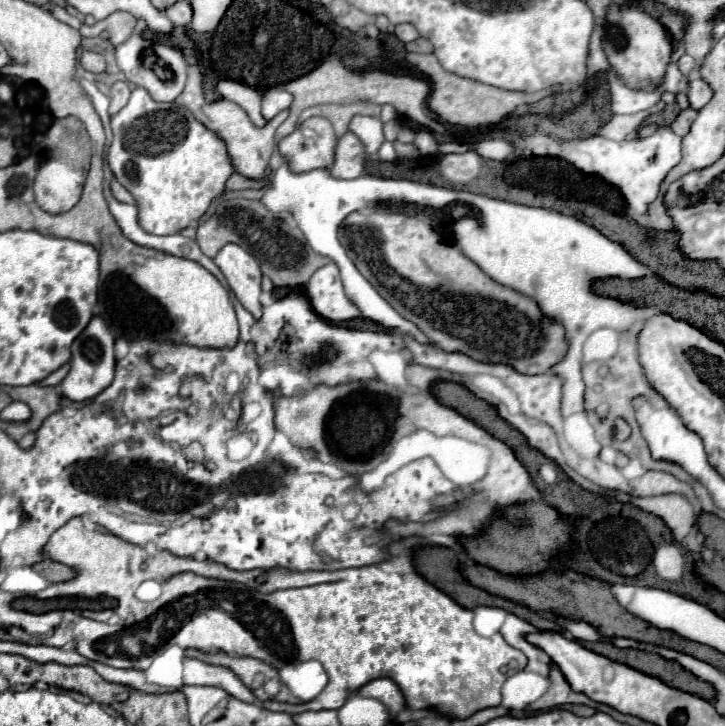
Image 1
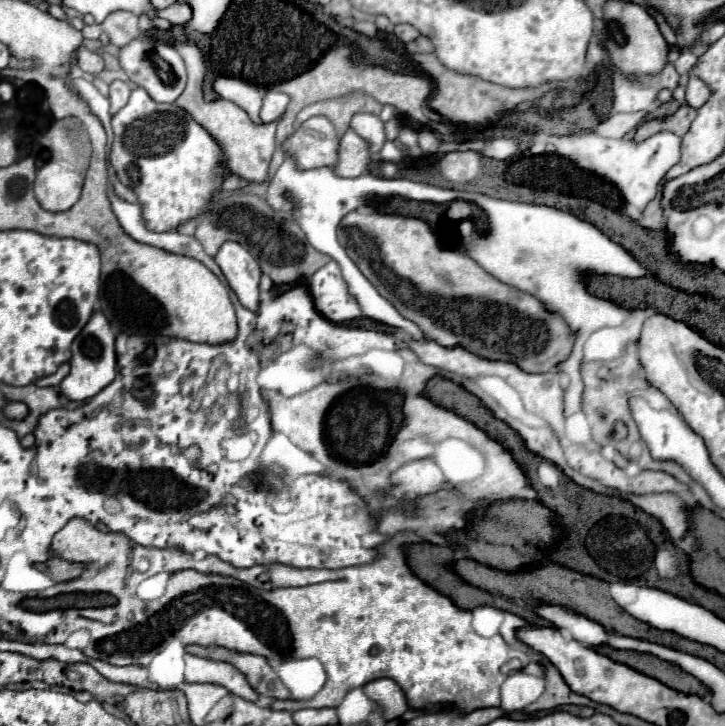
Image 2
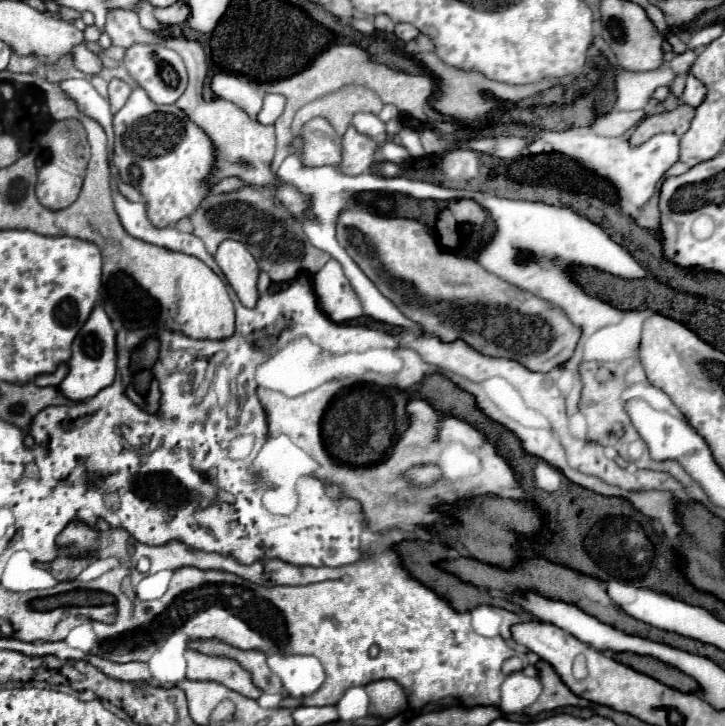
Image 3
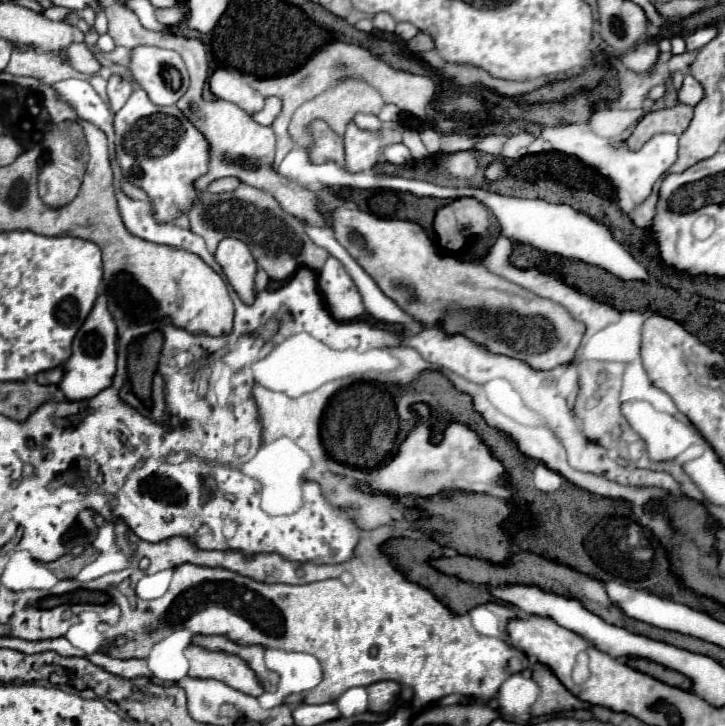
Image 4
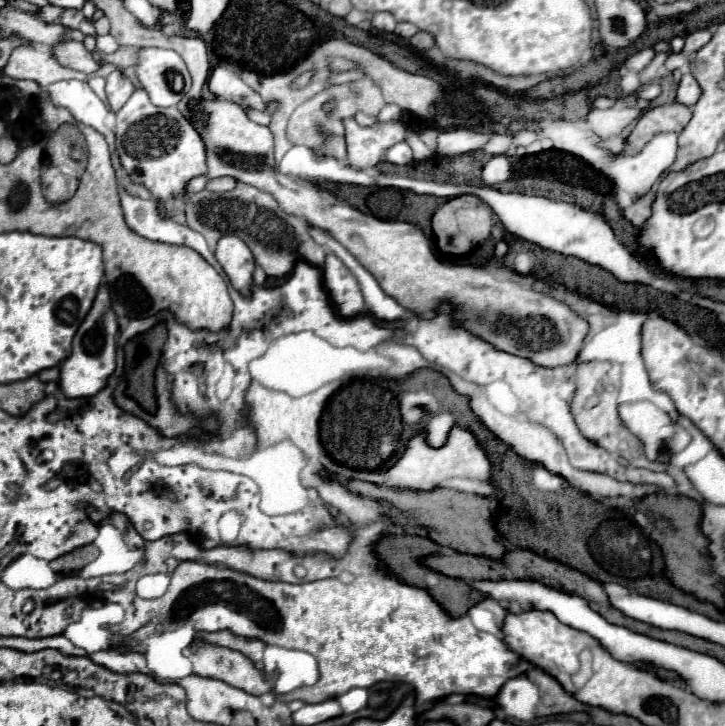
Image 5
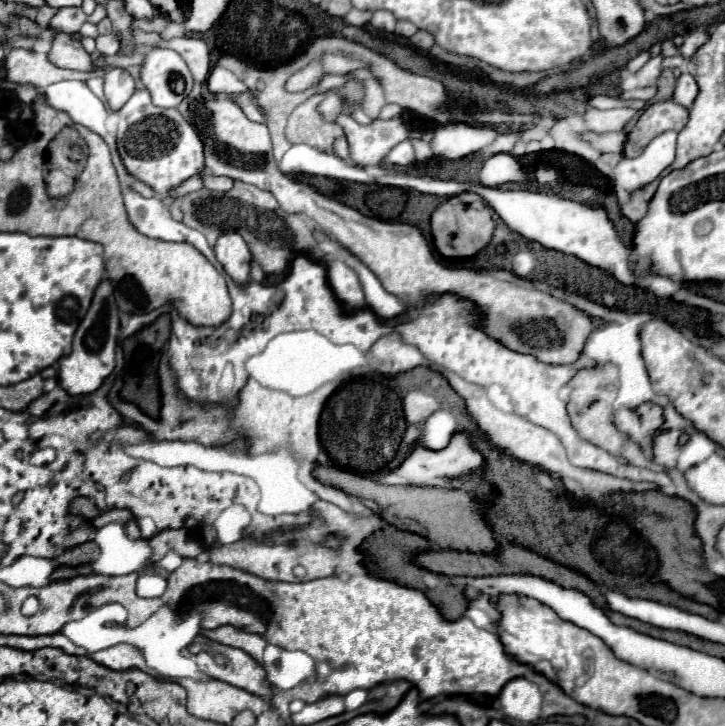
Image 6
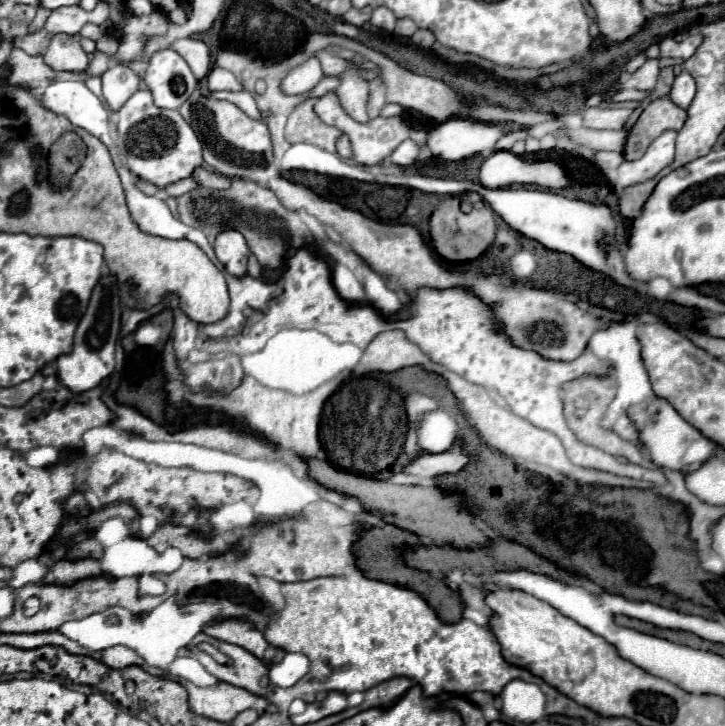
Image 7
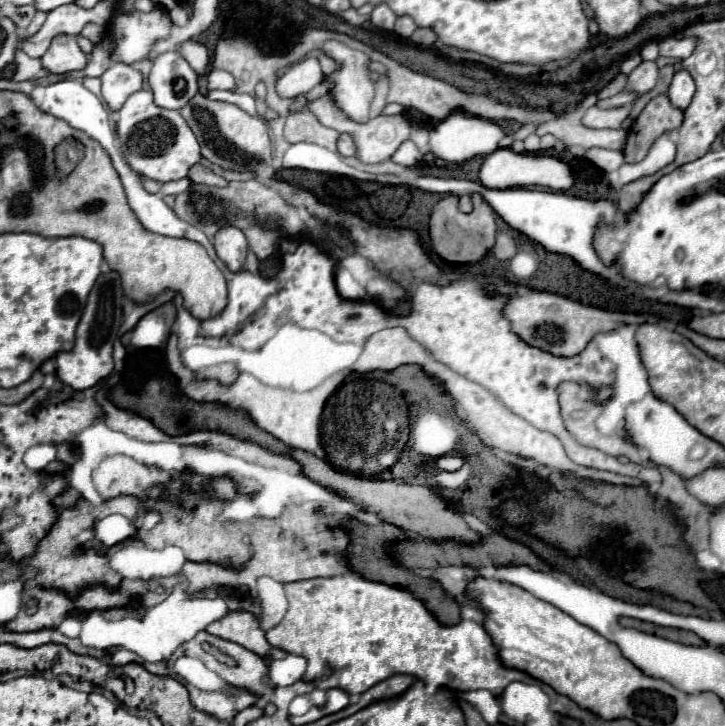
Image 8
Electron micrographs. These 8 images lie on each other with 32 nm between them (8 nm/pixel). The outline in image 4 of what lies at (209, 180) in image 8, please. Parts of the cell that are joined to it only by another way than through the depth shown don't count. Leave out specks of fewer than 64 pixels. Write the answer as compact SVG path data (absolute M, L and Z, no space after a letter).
M220 178L208 186L208 192L230 192L236 190L242 182L238 178Z

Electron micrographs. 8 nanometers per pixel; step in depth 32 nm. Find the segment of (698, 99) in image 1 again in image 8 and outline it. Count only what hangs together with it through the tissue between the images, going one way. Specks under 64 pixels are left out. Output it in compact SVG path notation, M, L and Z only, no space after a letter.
M680 70L674 74L674 80L670 84L670 90L668 90L668 98L670 102L676 106L676 108L686 108L692 98L694 98L694 92L696 92L696 86L694 86L694 80L690 78L690 74L686 70Z

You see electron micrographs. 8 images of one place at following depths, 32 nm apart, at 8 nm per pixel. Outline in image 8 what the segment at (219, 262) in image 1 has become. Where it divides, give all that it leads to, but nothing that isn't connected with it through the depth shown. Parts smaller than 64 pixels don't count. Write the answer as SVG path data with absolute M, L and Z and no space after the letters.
M224 226L216 232L214 236L214 248L218 258L234 272L244 270L244 262L246 262L246 252L248 252L248 244L246 244L246 236L242 234L242 230L234 228L234 226Z

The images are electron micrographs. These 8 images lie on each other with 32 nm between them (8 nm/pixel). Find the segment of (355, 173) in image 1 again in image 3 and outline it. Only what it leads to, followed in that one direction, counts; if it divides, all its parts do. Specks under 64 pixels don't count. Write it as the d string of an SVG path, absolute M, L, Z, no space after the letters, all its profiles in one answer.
M350 126L342 138L342 162L338 166L340 172L346 176L366 172L374 162L374 148L376 144L368 136L362 136Z

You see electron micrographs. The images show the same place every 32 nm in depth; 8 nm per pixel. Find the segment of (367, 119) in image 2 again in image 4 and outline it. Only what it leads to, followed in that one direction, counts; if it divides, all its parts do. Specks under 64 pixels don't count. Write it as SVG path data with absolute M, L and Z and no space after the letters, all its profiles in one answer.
M358 114L356 118L354 118L354 122L356 122L356 126L358 128L362 128L362 130L382 130L382 122L378 120L378 116L374 118L374 116L364 116L364 114Z

